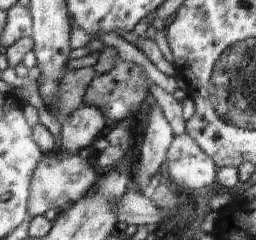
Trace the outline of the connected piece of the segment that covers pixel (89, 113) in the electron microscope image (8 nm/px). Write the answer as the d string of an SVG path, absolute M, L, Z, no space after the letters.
M84 104L63 121L62 149L81 152L107 129L108 120L97 107Z

